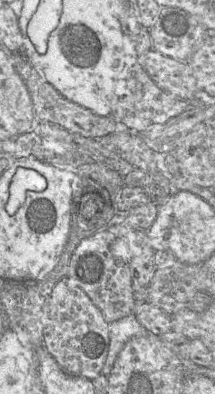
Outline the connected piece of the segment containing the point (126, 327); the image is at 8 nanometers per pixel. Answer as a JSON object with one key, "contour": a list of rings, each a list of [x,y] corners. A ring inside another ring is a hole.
{"contour":[[[134,313],[109,323],[109,350],[101,373],[108,377],[124,345],[135,336],[147,334],[153,333],[149,333],[147,329],[142,326]]]}

